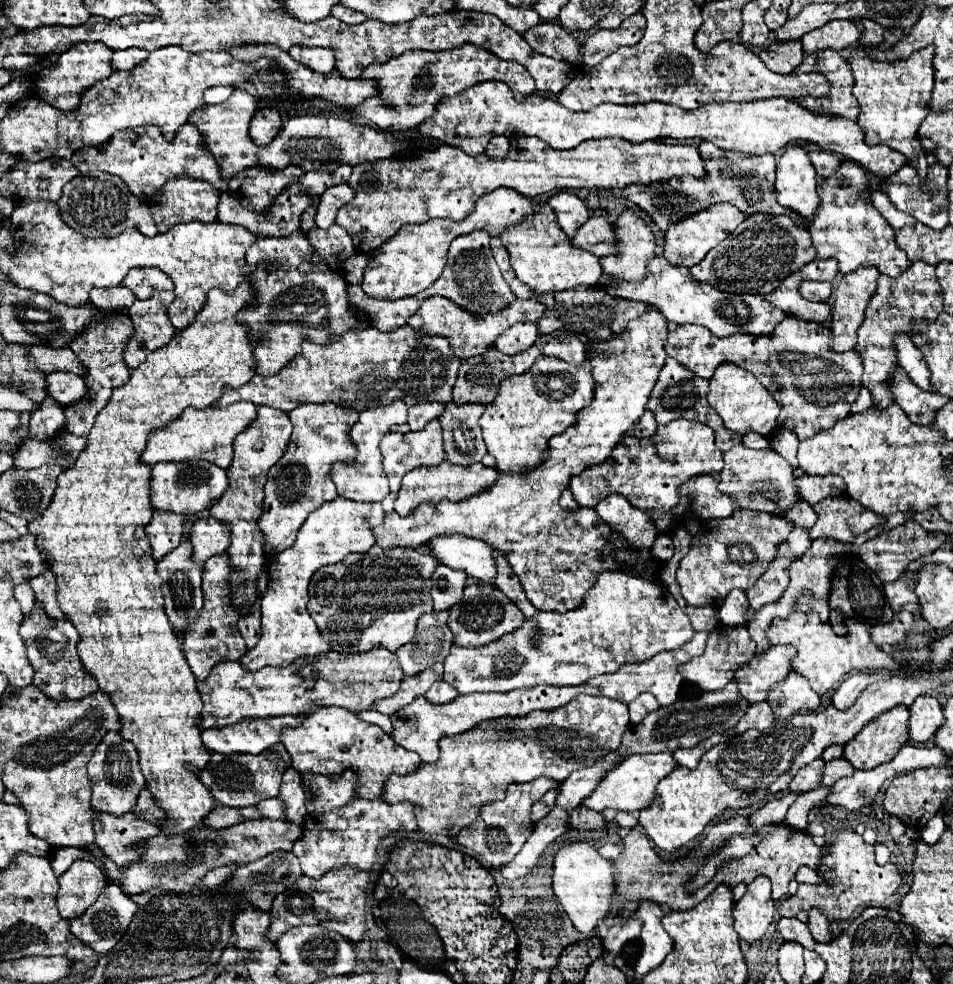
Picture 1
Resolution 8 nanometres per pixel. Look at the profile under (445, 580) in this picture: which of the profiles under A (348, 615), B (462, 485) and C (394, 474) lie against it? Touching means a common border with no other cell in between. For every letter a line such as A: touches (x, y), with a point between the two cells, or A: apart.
A: touches (430, 587)
B: apart
C: apart

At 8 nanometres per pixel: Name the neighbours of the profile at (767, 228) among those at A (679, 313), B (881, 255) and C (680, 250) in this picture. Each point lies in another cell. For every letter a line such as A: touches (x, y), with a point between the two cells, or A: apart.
A: touches (720, 289)
B: touches (812, 241)
C: touches (719, 242)

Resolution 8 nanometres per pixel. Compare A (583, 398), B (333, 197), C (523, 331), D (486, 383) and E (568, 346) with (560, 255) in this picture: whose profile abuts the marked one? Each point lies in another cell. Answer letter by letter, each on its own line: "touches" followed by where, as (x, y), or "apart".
A: apart
B: apart
C: apart
D: apart
E: apart

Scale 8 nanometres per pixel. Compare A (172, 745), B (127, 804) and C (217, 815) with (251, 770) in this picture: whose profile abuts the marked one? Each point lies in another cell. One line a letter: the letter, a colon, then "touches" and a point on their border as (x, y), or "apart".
A: touches (201, 781)
B: apart
C: touches (234, 807)

